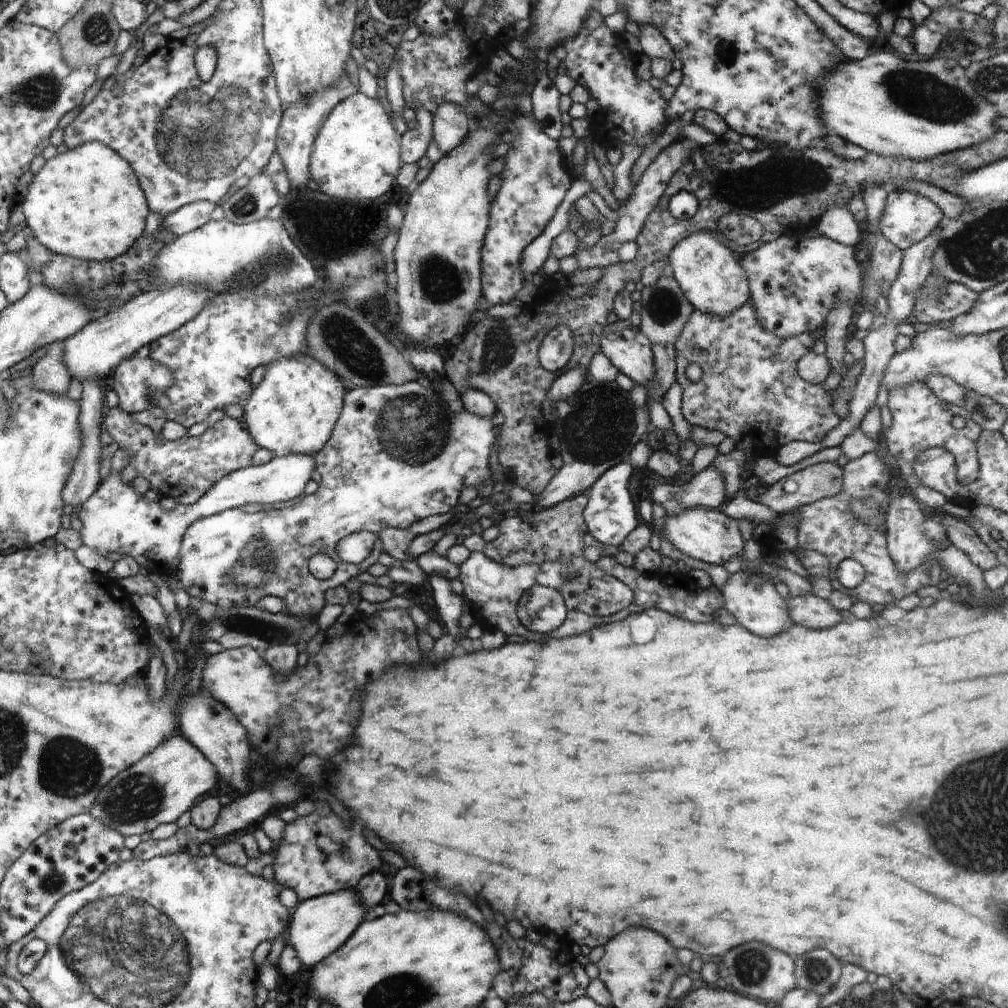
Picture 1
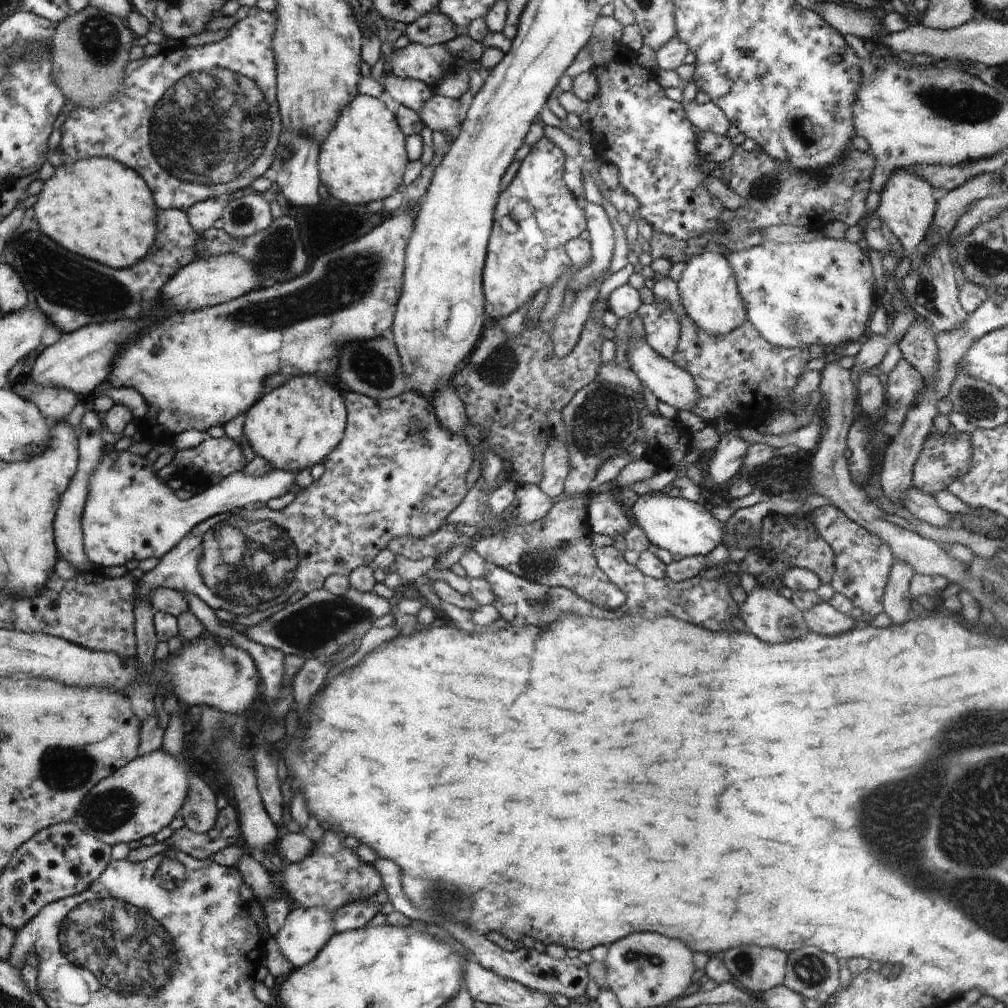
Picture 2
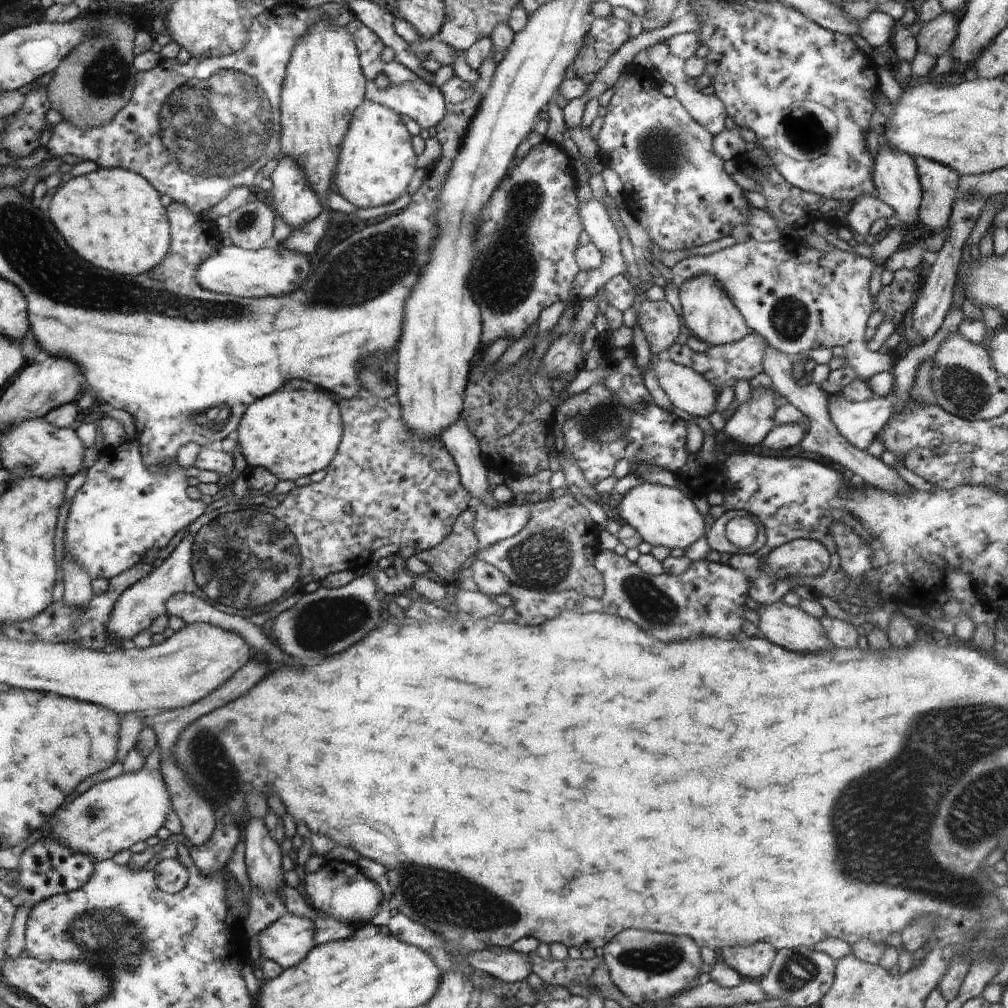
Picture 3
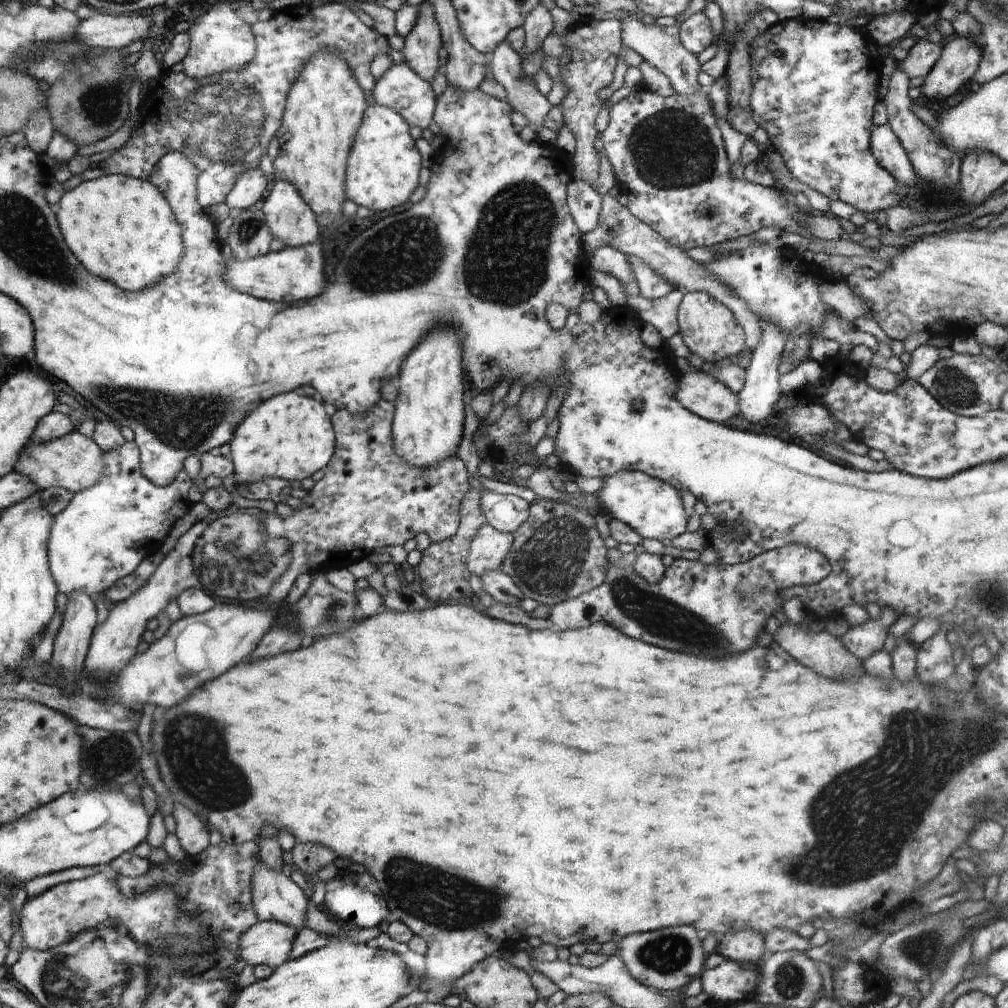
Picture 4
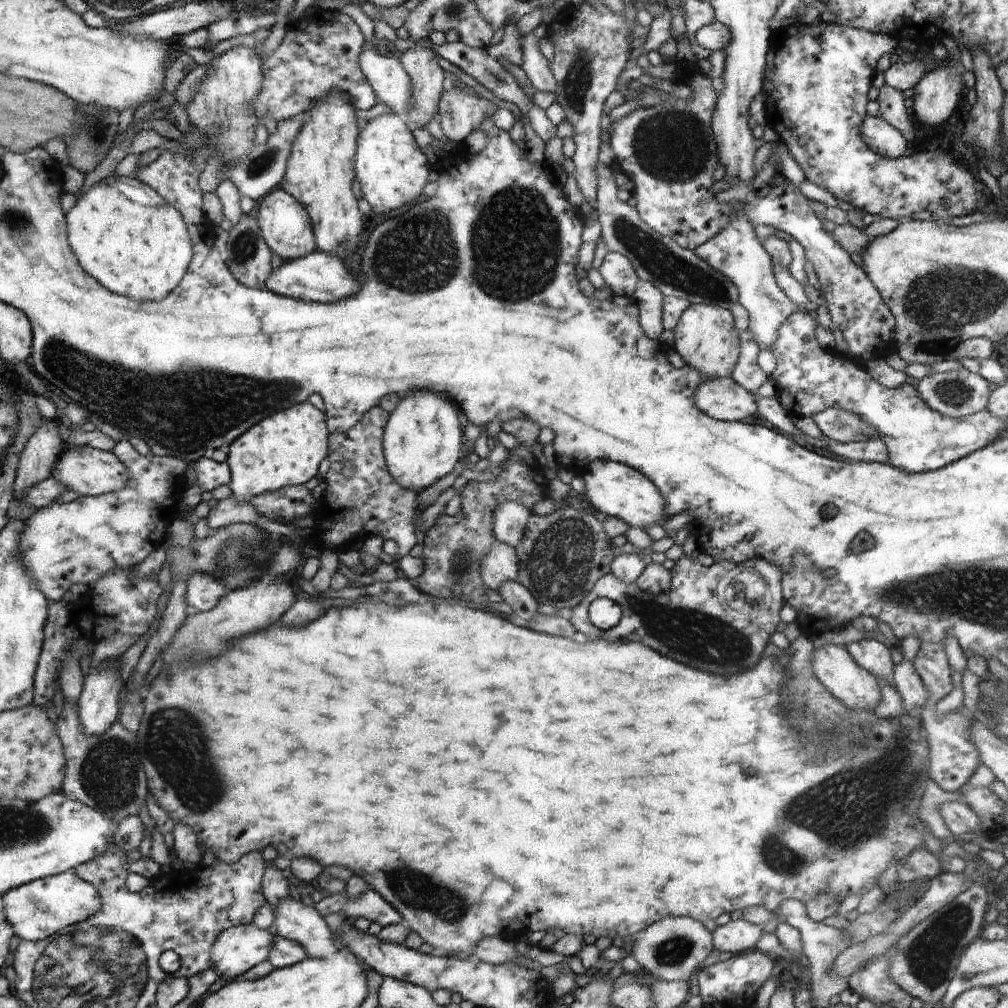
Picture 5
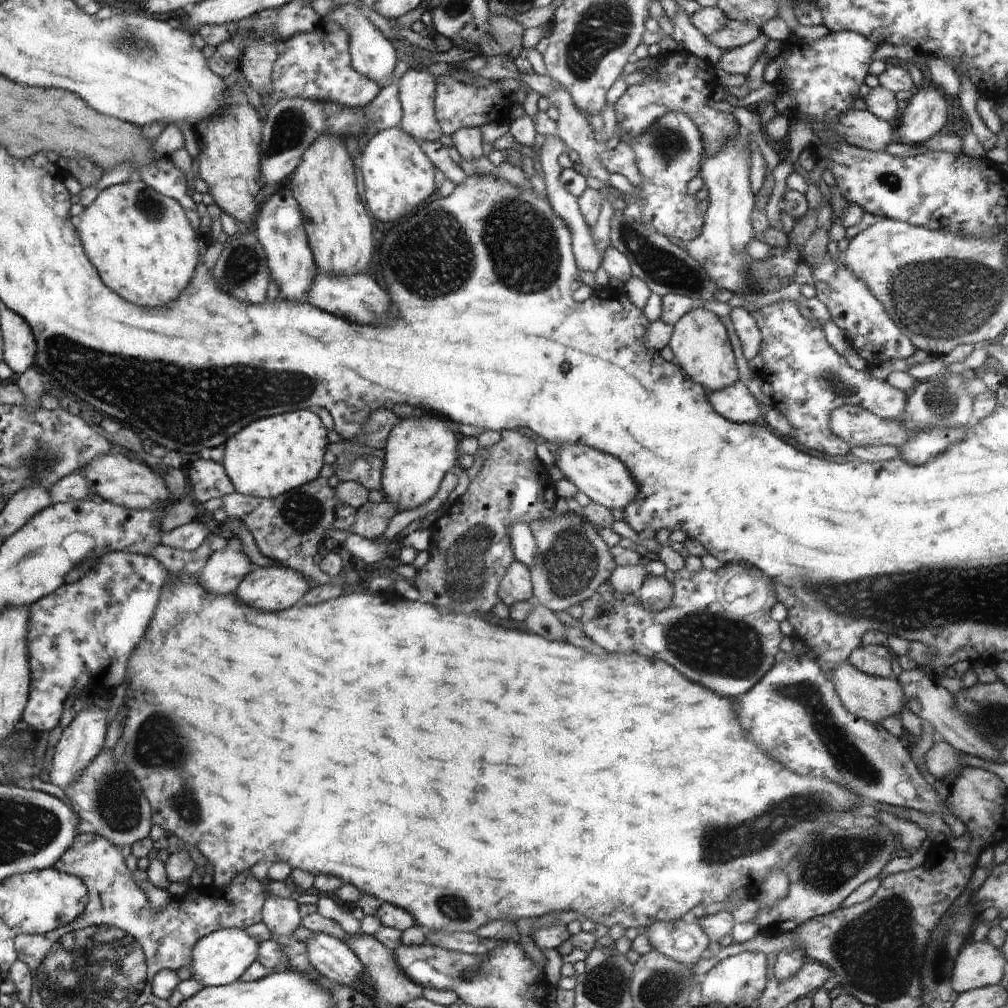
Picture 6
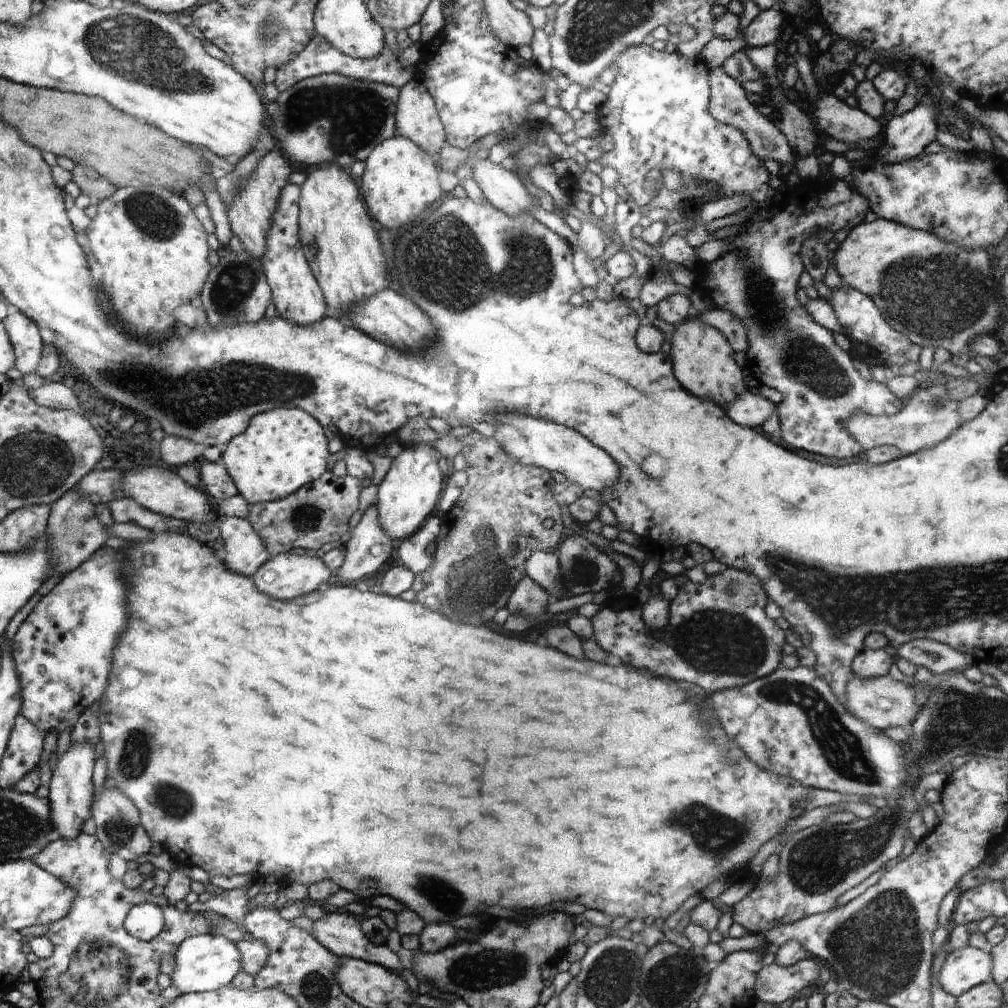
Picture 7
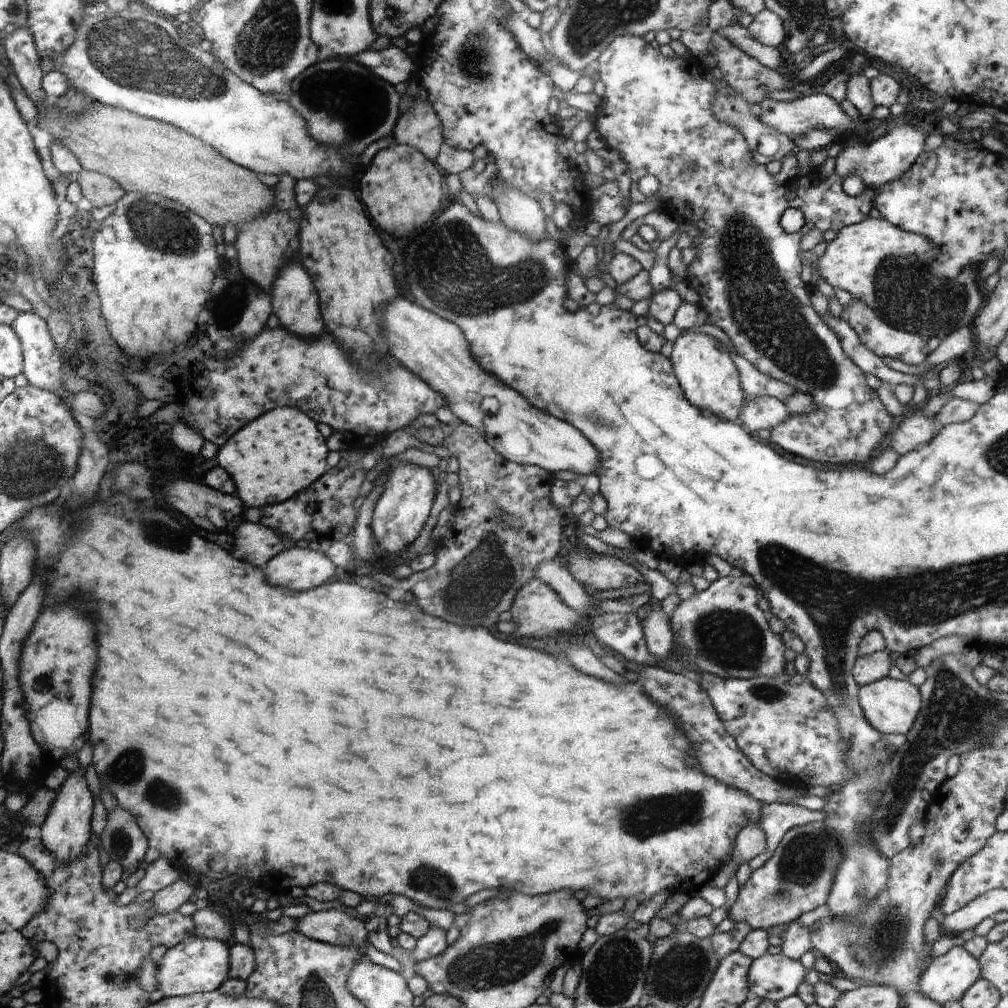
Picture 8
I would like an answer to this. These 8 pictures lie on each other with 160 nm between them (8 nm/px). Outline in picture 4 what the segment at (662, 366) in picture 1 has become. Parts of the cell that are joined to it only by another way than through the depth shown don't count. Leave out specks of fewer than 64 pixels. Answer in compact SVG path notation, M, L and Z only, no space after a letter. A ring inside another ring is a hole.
M672 289L657 299L647 299L640 295L629 297L627 304L639 314L644 324L654 326L666 342L679 332L677 310L684 295L680 289Z

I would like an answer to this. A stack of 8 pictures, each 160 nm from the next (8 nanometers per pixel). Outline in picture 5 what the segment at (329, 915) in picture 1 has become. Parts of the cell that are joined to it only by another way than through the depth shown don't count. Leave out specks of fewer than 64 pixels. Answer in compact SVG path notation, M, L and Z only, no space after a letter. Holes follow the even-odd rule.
M252 922L222 932L212 948L212 969L219 978L234 981L253 966L268 960L274 944L272 929L257 928Z

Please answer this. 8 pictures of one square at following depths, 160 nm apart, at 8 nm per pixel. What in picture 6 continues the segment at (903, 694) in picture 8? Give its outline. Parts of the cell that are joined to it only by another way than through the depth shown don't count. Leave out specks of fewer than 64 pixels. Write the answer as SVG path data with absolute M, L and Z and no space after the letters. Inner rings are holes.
M852 663L839 664L830 674L836 692L848 712L871 723L899 715L905 706L902 685L894 678L872 676L859 671Z

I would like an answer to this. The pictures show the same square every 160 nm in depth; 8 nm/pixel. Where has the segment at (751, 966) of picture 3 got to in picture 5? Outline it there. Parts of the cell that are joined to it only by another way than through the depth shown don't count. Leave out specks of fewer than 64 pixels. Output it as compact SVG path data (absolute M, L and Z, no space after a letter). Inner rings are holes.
M738 914L730 916L730 922L718 924L712 932L714 949L733 955L752 950L763 932L762 926L750 923Z

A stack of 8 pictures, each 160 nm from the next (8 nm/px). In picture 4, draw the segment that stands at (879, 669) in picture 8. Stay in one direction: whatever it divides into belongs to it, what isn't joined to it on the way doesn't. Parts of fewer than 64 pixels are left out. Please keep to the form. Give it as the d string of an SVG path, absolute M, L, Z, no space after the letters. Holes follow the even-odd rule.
M870 618L864 625L850 628L844 636L841 636L840 640L863 664L873 653L884 648L887 634L888 630L882 625L880 619Z

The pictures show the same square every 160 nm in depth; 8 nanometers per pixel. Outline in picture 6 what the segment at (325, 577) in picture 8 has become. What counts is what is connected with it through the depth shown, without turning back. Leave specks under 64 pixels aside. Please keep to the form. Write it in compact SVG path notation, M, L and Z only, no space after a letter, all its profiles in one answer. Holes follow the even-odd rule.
M268 565L257 567L256 570L248 573L238 585L234 595L249 607L262 609L263 611L276 611L290 608L296 602L300 602L308 594L311 586L312 581L310 581L310 578L305 577L299 571L284 565Z

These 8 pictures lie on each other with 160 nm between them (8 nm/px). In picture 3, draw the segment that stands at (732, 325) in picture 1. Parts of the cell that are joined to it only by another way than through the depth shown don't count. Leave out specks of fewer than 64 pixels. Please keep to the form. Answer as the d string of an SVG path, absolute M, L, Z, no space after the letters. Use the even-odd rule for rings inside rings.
M751 330L738 342L709 346L710 350L703 353L695 352L687 344L673 344L667 350L667 358L700 373L718 390L722 390L724 386L730 386L734 390L736 380L742 380L743 378L750 381L754 376L763 372L762 355L766 345L767 341Z

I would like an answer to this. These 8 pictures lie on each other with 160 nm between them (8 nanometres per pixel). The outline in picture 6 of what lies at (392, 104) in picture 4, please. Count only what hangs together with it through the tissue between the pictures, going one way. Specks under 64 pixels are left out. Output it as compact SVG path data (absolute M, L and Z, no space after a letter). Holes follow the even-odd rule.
M353 3L335 4L334 9L326 14L325 17L322 17L321 22L323 24L327 22L337 23L340 28L347 31L351 65L356 72L374 80L375 83L379 84L380 88L388 86L394 81L392 72L394 72L394 67L398 61L394 46L356 5Z

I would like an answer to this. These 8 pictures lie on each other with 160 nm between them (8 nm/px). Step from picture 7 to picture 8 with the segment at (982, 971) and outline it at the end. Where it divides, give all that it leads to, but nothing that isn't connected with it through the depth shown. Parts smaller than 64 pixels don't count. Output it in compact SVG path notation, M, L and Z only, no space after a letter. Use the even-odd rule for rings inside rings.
M956 946L931 961L922 972L918 990L940 1005L960 1001L981 974L978 958L974 958L963 946Z

